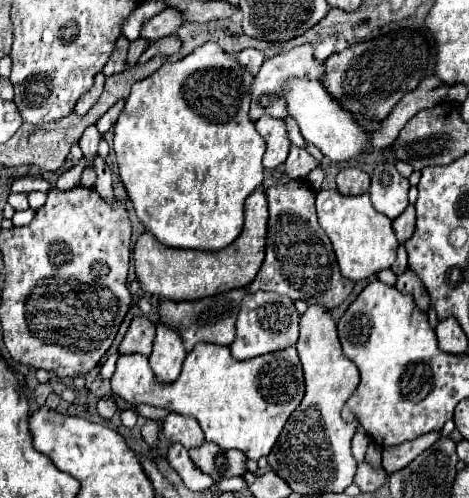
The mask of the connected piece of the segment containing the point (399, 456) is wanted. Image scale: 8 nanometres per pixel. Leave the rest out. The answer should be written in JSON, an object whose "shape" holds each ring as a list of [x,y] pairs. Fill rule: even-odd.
{"shape":[[[439,432],[433,434],[423,434],[417,440],[405,442],[395,448],[383,448],[383,468],[393,474],[401,468],[405,468],[411,460],[415,460],[423,450],[427,450],[435,440],[439,440]]]}

